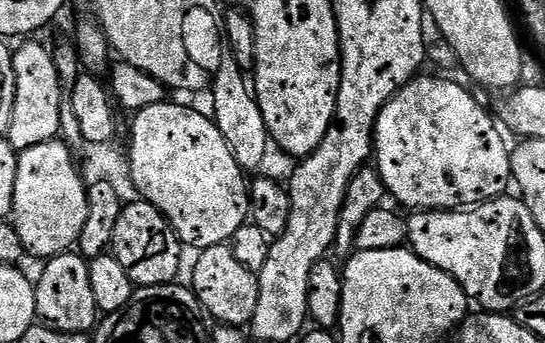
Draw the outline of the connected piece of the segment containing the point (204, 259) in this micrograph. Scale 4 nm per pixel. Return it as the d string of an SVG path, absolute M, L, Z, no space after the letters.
M229 245L213 246L201 251L194 262L194 283L192 289L198 297L198 306L206 310L222 326L245 327L256 312L258 299L258 275L244 268L230 250Z

